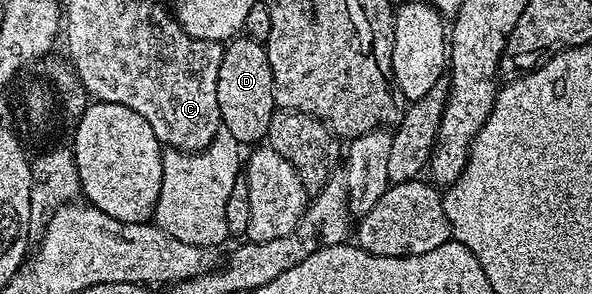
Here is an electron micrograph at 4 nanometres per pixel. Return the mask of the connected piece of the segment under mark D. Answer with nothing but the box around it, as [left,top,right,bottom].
[217,37,277,145]

